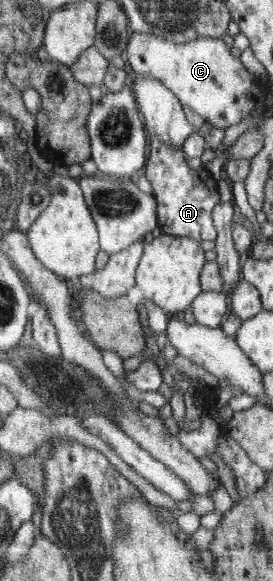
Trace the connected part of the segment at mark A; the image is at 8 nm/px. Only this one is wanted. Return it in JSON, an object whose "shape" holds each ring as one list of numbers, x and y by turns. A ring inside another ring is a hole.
{"shape":[[150,133,152,152,148,168,143,174,153,189,154,197,160,203,160,225,162,234,176,237,189,237,201,243,216,241,219,232,212,219,212,213,220,204,218,183,203,169,191,169,186,162,181,145,165,145,161,137]]}

